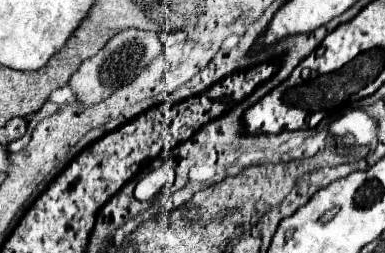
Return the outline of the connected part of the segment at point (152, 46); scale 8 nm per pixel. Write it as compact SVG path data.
M125 28L119 34L115 34L95 56L83 60L79 70L71 76L69 84L77 92L77 100L85 106L99 104L109 94L113 94L117 88L129 84L153 58L157 58L163 50L163 42L157 32L139 30L139 28Z

